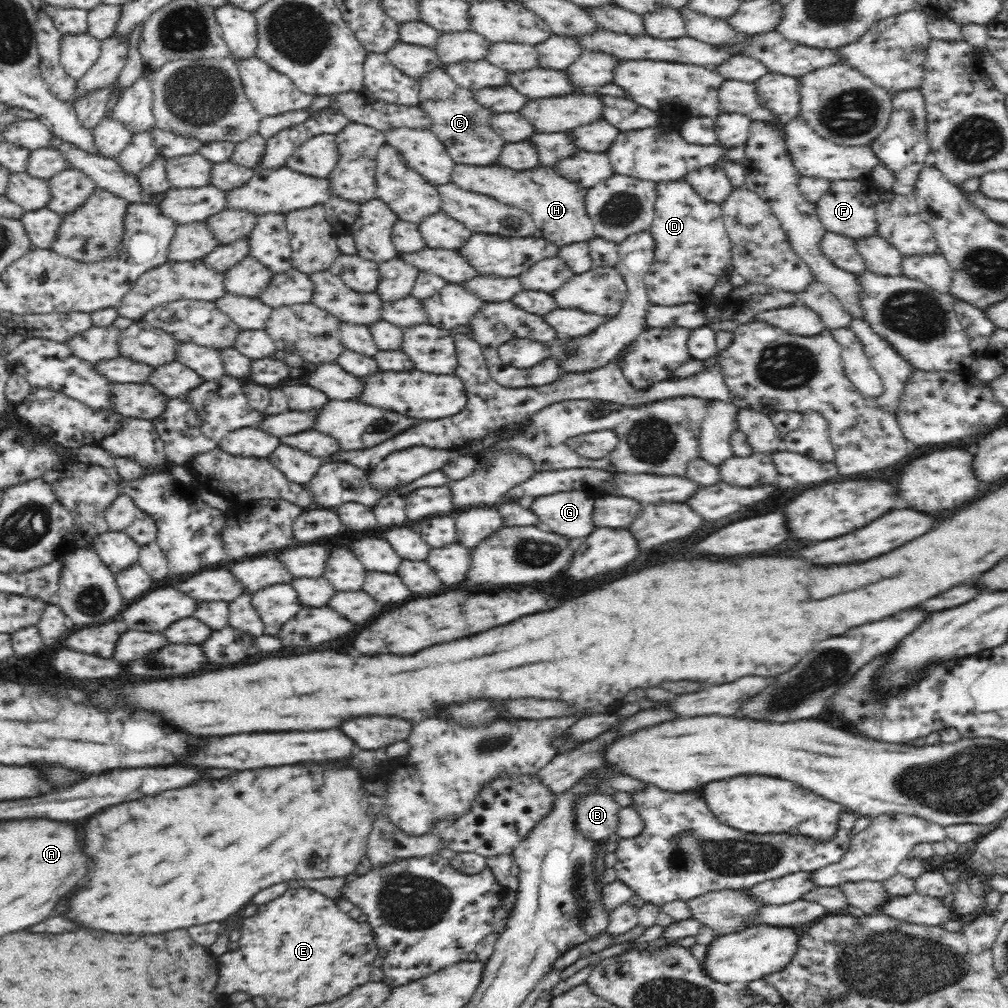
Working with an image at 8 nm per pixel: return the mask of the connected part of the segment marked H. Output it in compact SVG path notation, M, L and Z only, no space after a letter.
M455 164L453 170L451 182L460 189L484 194L526 211L543 237L557 247L584 243L594 235L592 222L584 208L587 189L562 178L552 167L540 165L528 171L514 172L498 164L488 167Z

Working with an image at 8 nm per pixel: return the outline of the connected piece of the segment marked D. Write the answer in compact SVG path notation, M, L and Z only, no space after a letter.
M674 181L674 182L661 182L657 183L657 199L655 202L655 216L652 222L652 226L649 230L652 233L652 238L655 242L655 257L645 274L645 285L648 293L648 299L652 305L660 305L663 307L680 306L686 303L692 303L697 305L706 305L711 302L713 298L710 296L714 284L718 282L718 277L724 276L724 268L730 266L731 258L731 238L726 231L726 226L723 224L721 205L714 201L706 201L702 199L686 181Z

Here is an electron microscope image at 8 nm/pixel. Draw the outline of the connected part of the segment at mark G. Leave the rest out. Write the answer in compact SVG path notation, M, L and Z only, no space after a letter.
M580 490L542 496L529 509L538 516L541 527L566 538L588 536L597 527L592 520L594 500Z

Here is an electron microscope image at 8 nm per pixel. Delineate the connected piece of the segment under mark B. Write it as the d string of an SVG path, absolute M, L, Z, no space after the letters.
M596 793L580 797L575 806L576 824L583 836L600 841L604 838L616 839L618 830L618 813L624 806L616 802L615 797L603 793Z

